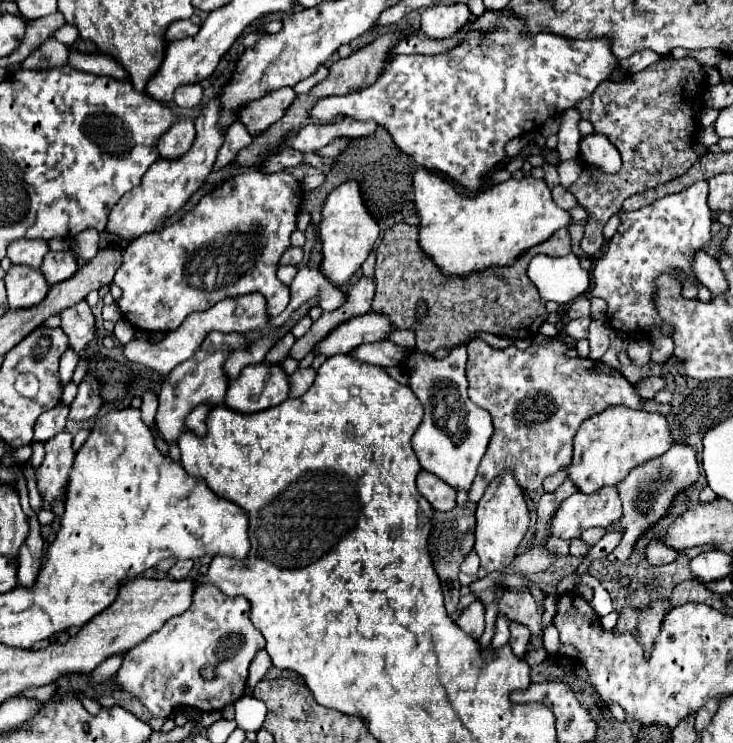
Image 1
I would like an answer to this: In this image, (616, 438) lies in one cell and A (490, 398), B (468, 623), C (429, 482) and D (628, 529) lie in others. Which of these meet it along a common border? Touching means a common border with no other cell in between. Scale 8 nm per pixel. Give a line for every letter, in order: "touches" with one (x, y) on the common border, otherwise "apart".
A: touches (590, 417)
B: apart
C: apart
D: touches (643, 463)

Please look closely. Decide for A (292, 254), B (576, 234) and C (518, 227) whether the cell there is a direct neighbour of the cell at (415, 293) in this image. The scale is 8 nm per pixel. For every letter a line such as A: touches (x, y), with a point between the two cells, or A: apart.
A: apart
B: touches (570, 239)
C: touches (480, 269)

